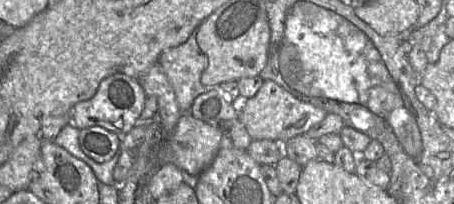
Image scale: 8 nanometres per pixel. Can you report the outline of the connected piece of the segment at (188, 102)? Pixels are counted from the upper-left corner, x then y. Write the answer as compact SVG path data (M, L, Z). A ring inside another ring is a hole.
M196 32L190 35L188 40L181 45L164 51L159 56L157 62L161 65L175 91L179 110L181 112L190 112L194 99L207 90L201 83L201 76L208 61L197 43Z

